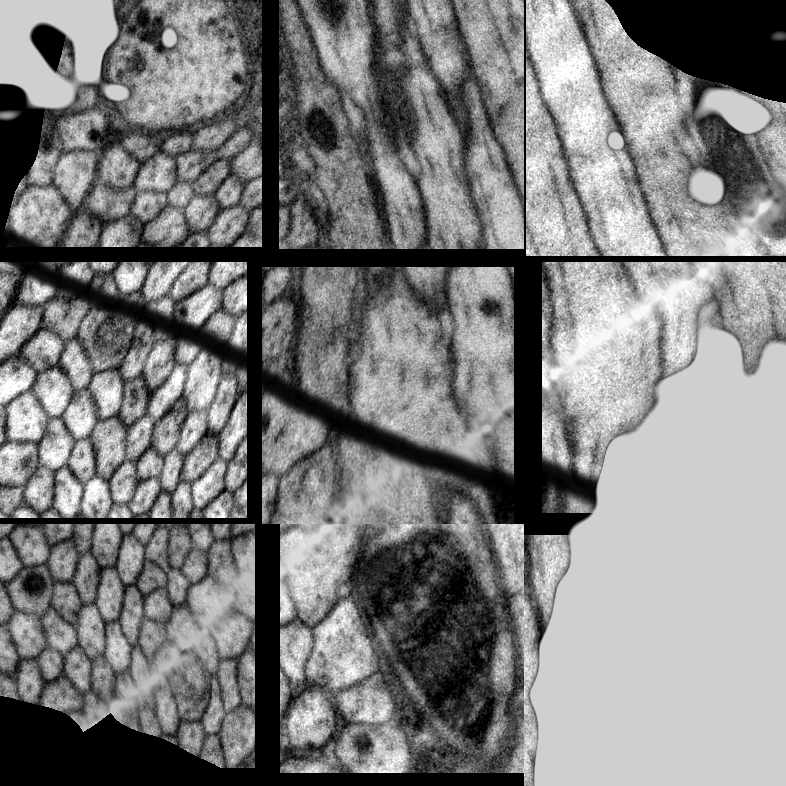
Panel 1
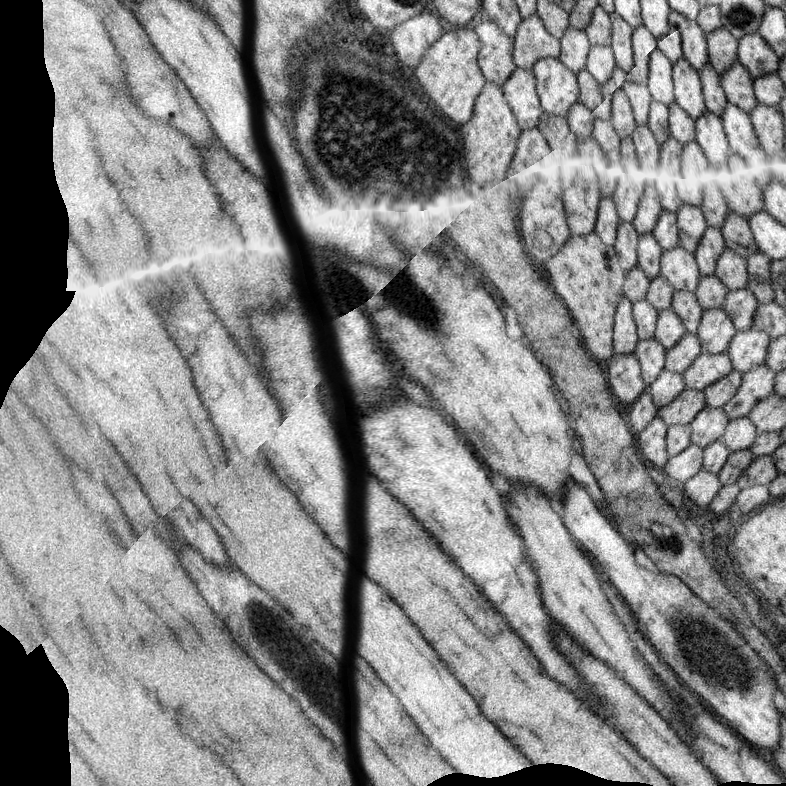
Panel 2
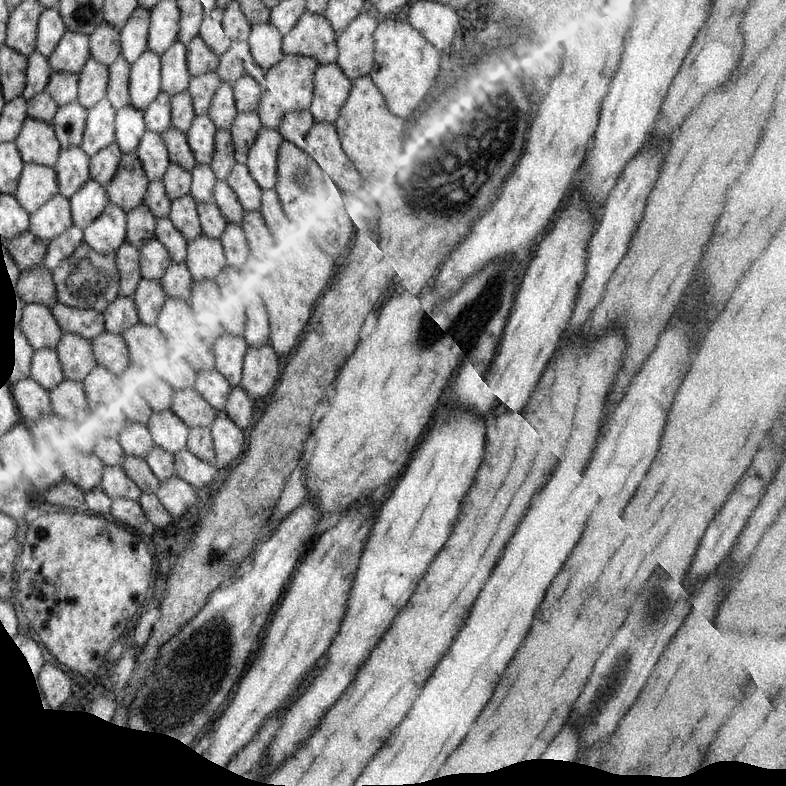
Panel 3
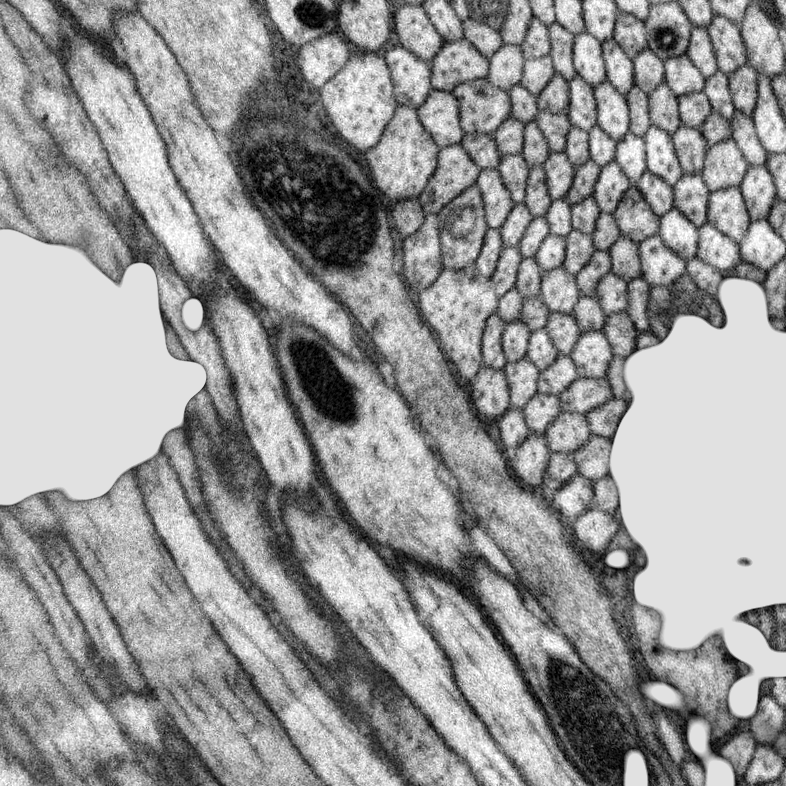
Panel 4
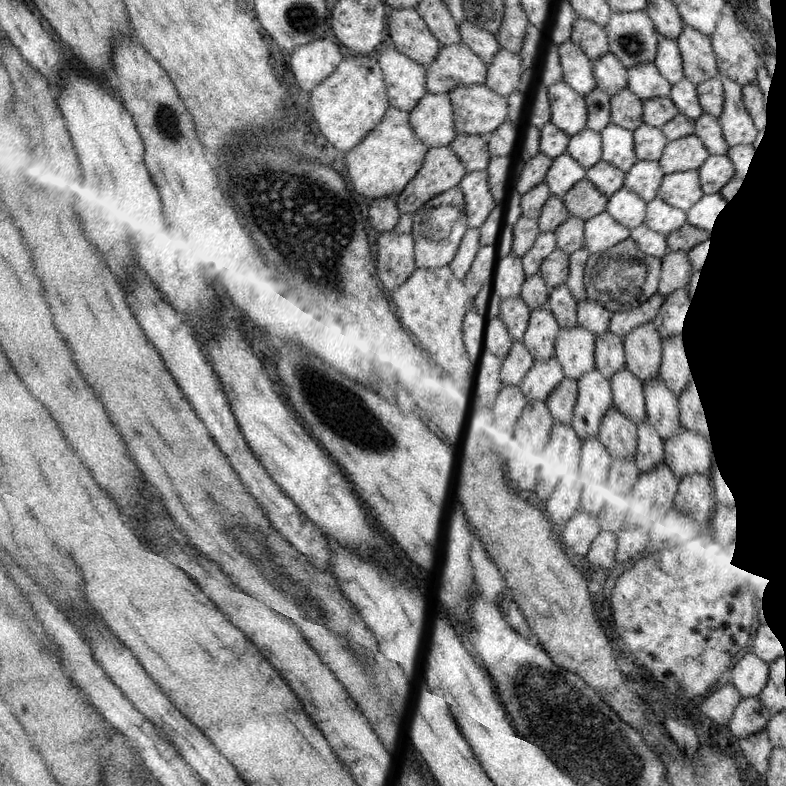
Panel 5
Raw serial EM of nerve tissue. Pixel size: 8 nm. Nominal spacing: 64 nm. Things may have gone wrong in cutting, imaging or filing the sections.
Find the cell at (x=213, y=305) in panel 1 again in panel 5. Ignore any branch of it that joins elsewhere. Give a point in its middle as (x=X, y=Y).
(x=543, y=377)

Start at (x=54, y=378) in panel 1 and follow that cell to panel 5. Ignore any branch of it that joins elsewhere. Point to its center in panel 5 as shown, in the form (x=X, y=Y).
(x=666, y=219)

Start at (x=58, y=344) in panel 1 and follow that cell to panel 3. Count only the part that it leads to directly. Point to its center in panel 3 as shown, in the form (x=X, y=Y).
(x=25, y=251)

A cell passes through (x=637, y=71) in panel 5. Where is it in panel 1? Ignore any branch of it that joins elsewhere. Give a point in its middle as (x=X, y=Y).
(x=27, y=541)

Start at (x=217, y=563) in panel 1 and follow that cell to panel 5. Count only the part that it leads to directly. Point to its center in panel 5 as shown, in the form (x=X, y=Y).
(x=472, y=147)

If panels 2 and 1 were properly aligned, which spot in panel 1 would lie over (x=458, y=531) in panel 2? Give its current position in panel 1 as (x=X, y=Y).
(x=514, y=238)

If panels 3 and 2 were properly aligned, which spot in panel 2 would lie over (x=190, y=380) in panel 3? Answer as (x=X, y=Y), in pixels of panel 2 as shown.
(x=690, y=378)

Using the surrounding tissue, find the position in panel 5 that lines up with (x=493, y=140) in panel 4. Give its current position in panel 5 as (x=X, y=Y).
(x=482, y=146)

